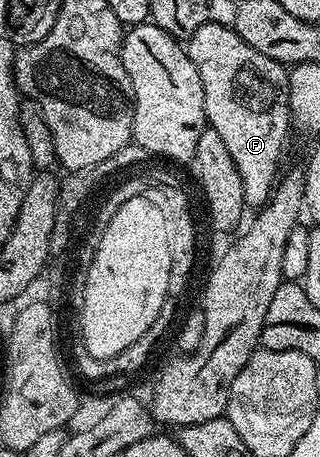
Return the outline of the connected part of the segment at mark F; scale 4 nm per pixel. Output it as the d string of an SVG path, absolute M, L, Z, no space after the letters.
M204 23L204 27L198 27L188 38L185 46L188 59L192 59L192 63L196 63L196 71L200 71L200 83L204 83L206 124L216 131L216 135L220 135L224 147L228 147L228 155L232 155L232 163L236 163L236 171L240 171L240 183L244 183L247 206L261 207L270 200L270 194L274 191L280 176L278 160L282 157L286 136L292 133L290 74L287 66L276 59L268 59L268 55L260 55L256 47L248 47L248 43L244 43L236 31L220 23Z

